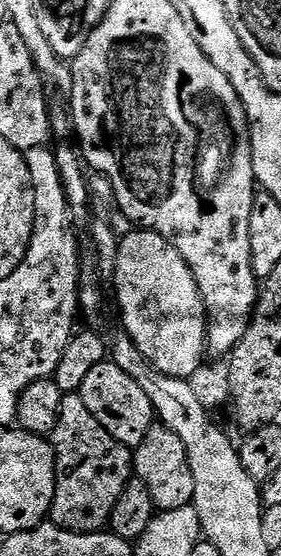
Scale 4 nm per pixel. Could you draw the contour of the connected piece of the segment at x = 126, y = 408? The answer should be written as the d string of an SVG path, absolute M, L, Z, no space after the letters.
M104 360L88 371L80 395L84 399L84 407L96 415L100 427L104 427L104 431L108 431L108 435L112 435L121 445L137 447L155 424L156 414L148 395L144 395L136 379L132 379L132 375L124 375L113 360Z

